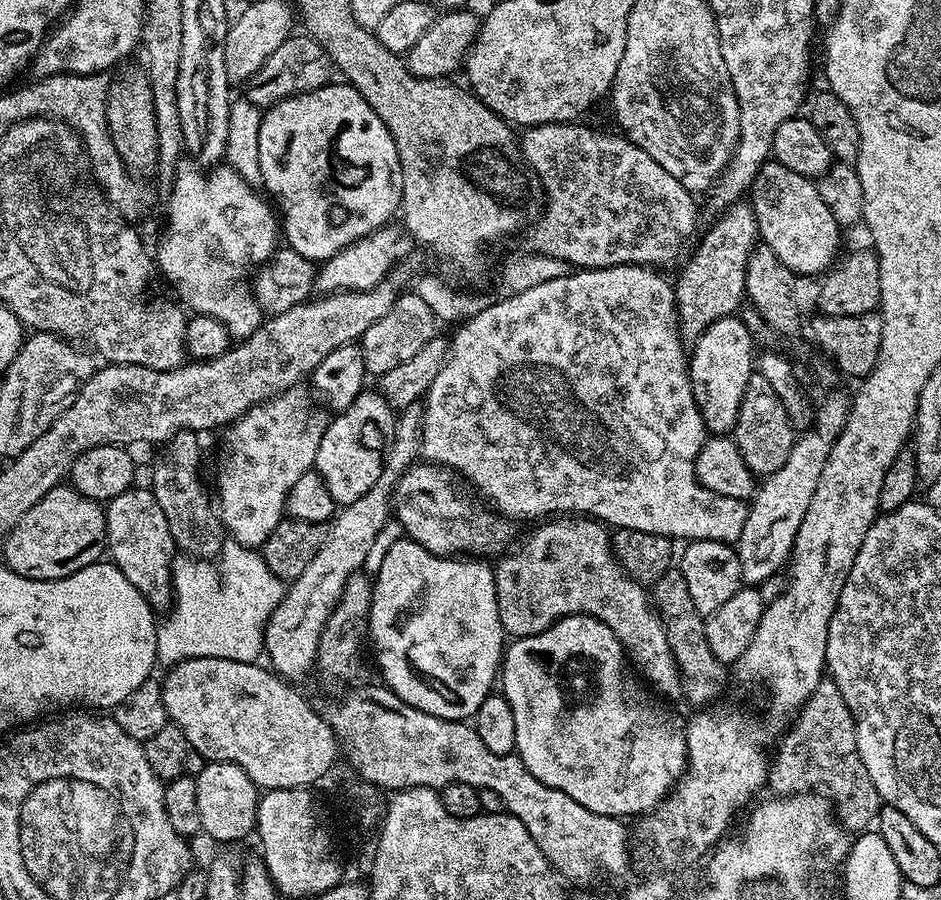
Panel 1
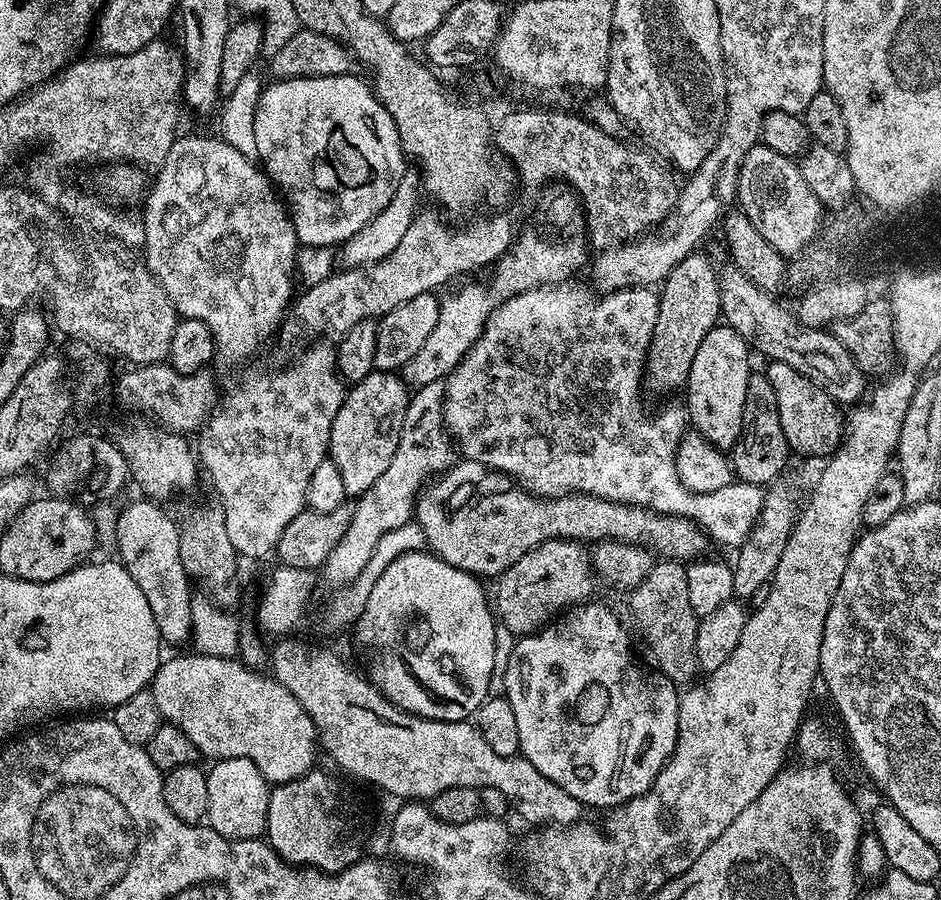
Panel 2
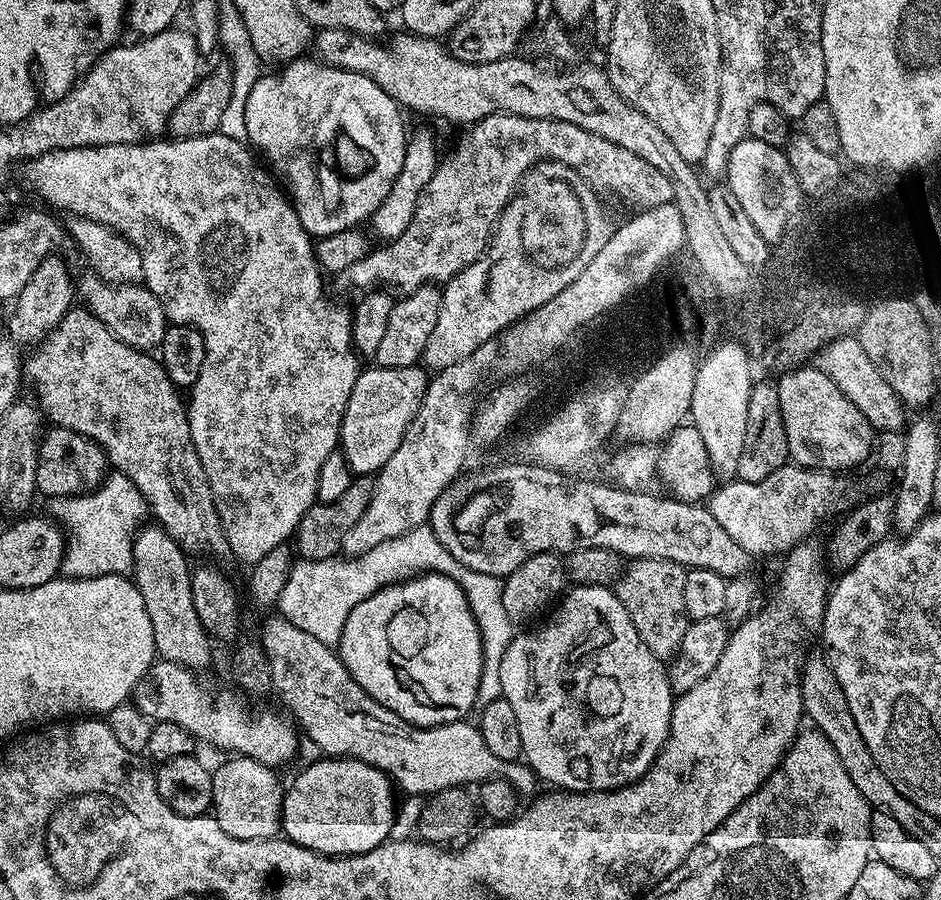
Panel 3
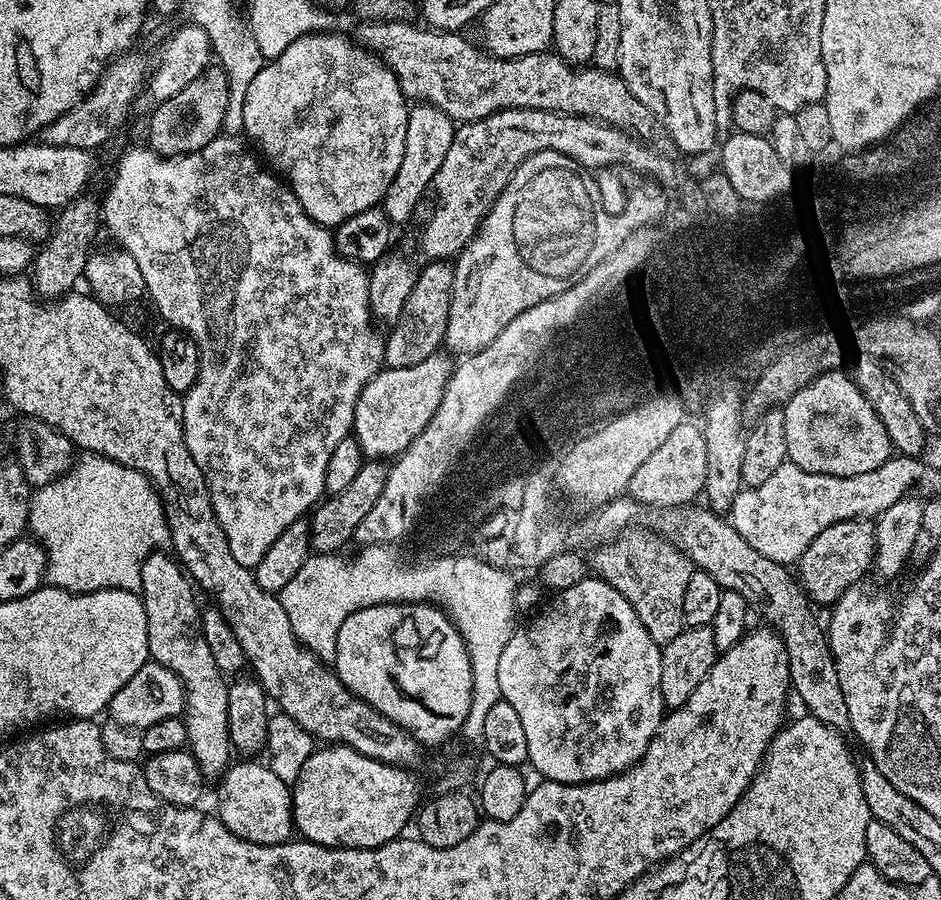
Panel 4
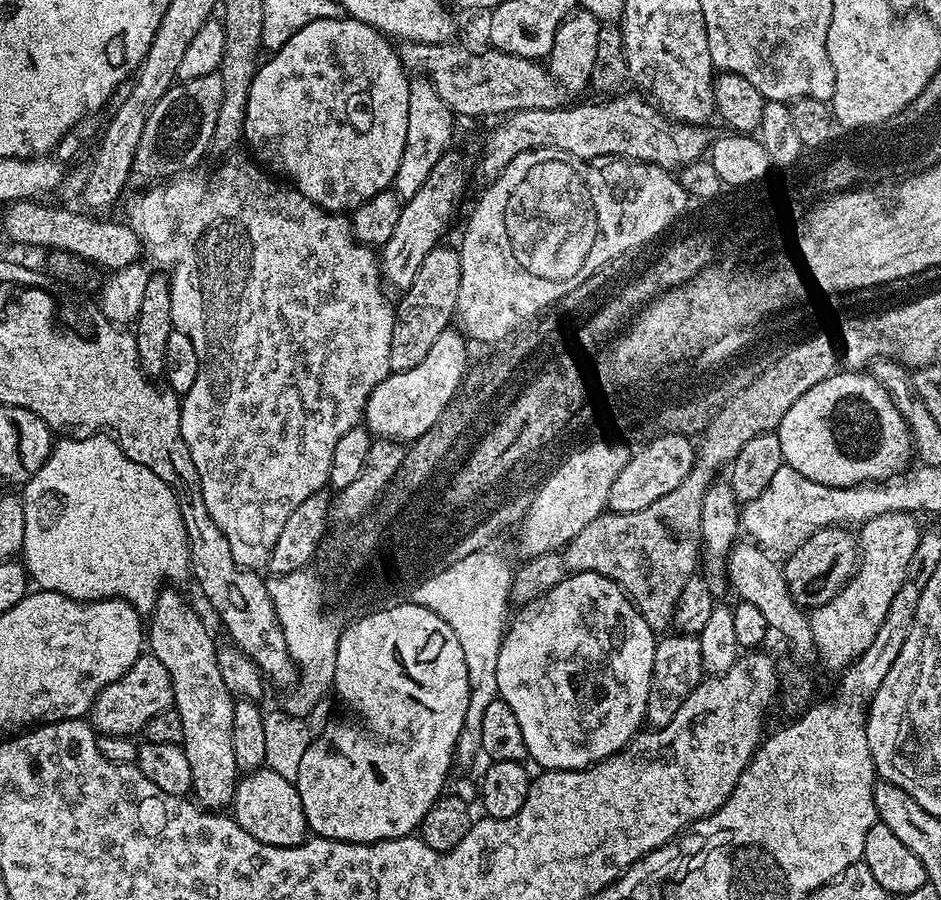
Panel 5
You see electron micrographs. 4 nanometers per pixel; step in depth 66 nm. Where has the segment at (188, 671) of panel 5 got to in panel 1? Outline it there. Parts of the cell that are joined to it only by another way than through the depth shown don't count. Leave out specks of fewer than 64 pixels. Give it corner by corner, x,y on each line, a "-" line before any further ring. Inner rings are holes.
133,486
107,501
108,554
131,584
143,593
154,610
169,609
173,603
172,561
177,546
170,526
151,489

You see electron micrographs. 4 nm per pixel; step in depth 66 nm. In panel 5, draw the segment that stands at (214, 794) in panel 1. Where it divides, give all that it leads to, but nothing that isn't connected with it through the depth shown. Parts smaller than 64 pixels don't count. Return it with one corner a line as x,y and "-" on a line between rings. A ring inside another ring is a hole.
267,767
241,775
237,779
236,793
230,805
230,812
238,822
238,826
246,830
246,834
270,846
296,848
310,836
306,814
302,810
302,798
298,794
295,783
286,781

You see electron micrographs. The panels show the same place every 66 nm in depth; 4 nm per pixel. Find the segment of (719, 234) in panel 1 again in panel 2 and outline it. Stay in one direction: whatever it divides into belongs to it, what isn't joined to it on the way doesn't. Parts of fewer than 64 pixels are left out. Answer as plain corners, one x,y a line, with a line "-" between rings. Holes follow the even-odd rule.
704,250
692,252
686,258
682,258
682,262
674,266
674,270
670,270
670,274
662,282
658,295
660,310
658,322
652,331
652,345
648,347
646,388
652,392
672,392
675,388
683,389
687,385
690,366
694,362
694,354
698,354
698,346
702,346
702,338
706,338
706,334
710,334
710,330
721,323
718,269
712,265
711,258

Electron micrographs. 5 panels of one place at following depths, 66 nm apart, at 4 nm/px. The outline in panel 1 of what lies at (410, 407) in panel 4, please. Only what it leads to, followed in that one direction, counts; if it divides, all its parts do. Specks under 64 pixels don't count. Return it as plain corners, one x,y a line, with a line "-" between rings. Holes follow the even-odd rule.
376,390
361,392
346,411
335,413
329,419
322,442
318,442
314,471
326,482
326,490
330,490
330,498
334,498
336,505
358,502
358,498
378,482
378,474
384,472
384,458
396,434
396,421
392,405

